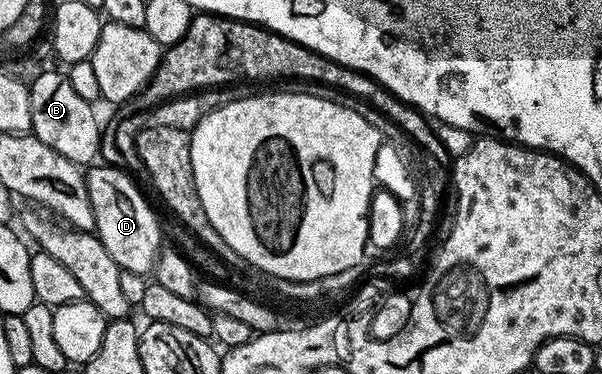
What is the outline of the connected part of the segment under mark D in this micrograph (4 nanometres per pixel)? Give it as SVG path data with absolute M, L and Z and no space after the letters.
M107 166L96 167L89 167L86 172L96 235L99 236L102 246L106 246L110 258L118 262L121 270L139 276L151 273L162 251L160 220L156 217L155 210L140 193L139 186L127 176L127 171Z

